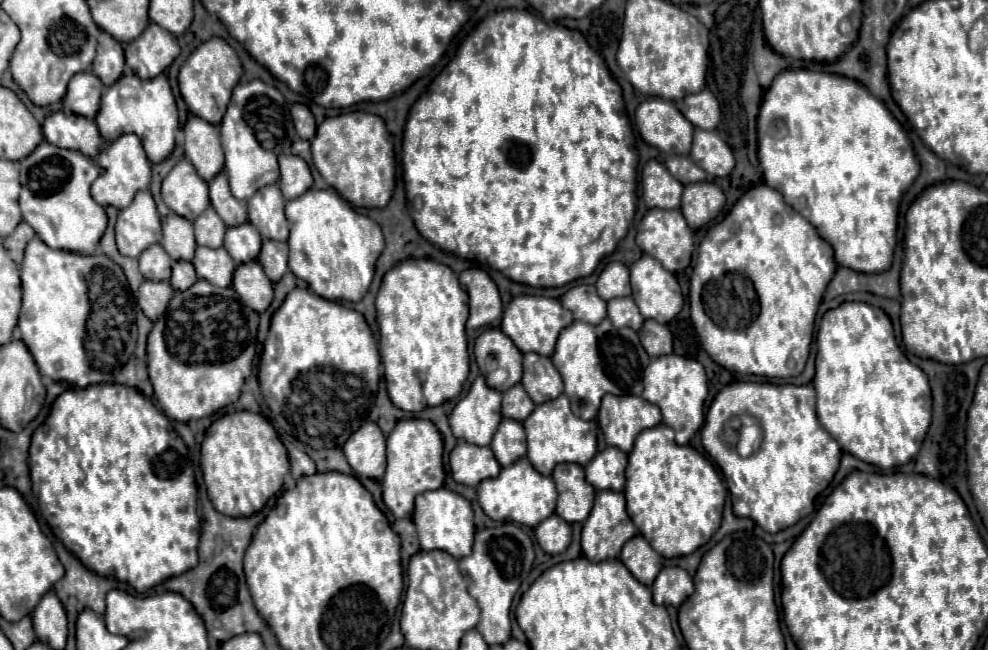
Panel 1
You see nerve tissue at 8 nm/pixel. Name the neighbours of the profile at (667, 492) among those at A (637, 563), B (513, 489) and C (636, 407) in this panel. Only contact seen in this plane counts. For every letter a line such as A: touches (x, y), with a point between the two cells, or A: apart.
A: touches (650, 545)
B: apart
C: touches (640, 432)

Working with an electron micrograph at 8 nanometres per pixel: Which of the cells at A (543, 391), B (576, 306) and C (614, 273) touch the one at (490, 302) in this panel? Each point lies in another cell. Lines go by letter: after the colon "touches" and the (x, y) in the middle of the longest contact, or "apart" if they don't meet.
A: apart
B: apart
C: apart

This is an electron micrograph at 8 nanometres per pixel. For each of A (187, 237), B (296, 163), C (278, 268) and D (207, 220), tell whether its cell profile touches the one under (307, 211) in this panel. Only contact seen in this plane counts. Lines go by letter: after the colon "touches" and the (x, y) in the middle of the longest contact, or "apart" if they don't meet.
A: apart
B: touches (299, 195)
C: touches (287, 255)
D: apart

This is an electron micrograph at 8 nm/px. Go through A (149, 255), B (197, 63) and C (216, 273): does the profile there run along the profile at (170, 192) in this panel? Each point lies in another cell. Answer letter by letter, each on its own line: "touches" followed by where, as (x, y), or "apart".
A: apart
B: apart
C: apart

